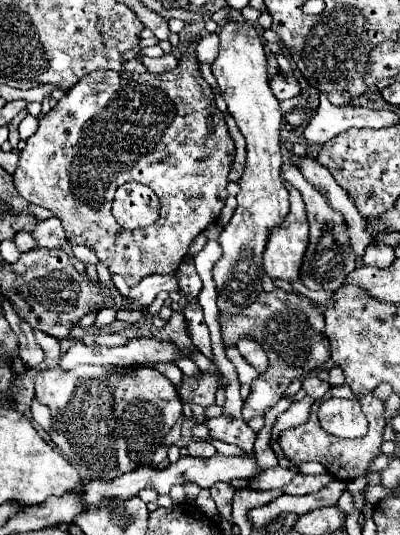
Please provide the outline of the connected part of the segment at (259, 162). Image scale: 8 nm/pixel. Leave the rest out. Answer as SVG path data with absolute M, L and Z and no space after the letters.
M228 22L220 28L220 54L212 64L212 74L228 104L228 112L236 120L240 132L246 138L246 170L242 174L238 208L230 224L220 234L222 258L214 266L214 280L218 286L220 312L238 314L250 306L258 292L262 292L262 252L270 228L282 224L288 212L288 190L280 178L282 154L280 154L280 102L274 98L266 76L266 52L258 30L246 22Z

